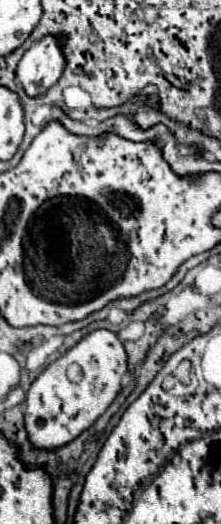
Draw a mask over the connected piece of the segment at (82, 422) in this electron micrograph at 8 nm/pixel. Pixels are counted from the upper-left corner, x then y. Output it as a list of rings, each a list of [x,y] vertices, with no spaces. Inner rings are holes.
[[[95,330],[87,334],[75,348],[67,350],[61,358],[49,364],[39,378],[31,384],[25,402],[25,428],[29,442],[39,450],[57,450],[75,440],[83,430],[109,408],[121,390],[121,378],[127,372],[127,354],[117,338],[109,330]],[[77,362],[83,368],[83,380],[73,384],[67,378],[67,366]]]

